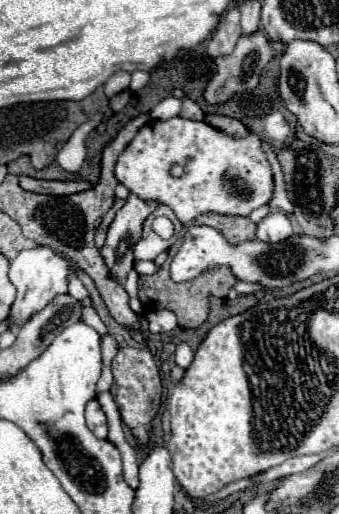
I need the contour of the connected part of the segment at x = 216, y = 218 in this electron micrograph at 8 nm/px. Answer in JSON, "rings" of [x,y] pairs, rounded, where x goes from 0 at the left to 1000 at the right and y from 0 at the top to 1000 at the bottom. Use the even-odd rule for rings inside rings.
{"rings":[[[614,412],[614,416],[584,420],[572,428],[572,436],[631,440],[637,447],[655,447],[655,455],[667,455],[667,463],[678,471],[749,467],[749,440],[755,436],[737,424],[720,424],[720,420],[661,420],[661,416]]]}

